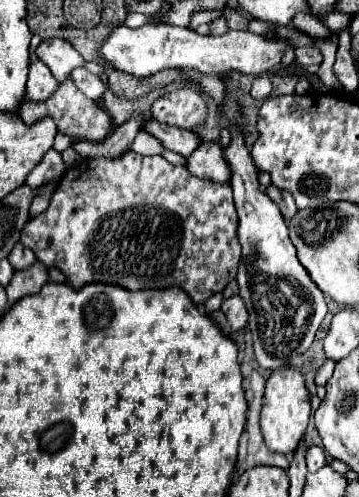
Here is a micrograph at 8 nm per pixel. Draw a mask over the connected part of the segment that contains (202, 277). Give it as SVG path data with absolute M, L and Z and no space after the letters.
M129 151L127 155L119 157L119 159L91 159L91 163L83 161L81 165L71 167L59 181L49 207L37 215L31 217L21 233L21 241L23 245L27 245L39 263L43 263L45 267L57 267L65 277L67 283L75 289L83 287L83 283L91 283L91 281L107 281L107 283L115 283L121 285L125 289L153 289L153 287L183 287L183 291L187 295L191 295L191 299L195 303L205 303L213 293L219 293L225 289L225 285L229 281L235 279L237 275L237 265L241 259L241 247L237 243L235 237L235 227L237 227L237 213L235 213L235 205L233 205L233 195L231 195L231 187L223 185L223 183L211 183L211 181L203 181L195 175L191 175L187 171L187 167L183 165L171 165L167 159L163 159L161 155L153 155L153 157L143 157L137 155L133 151Z

